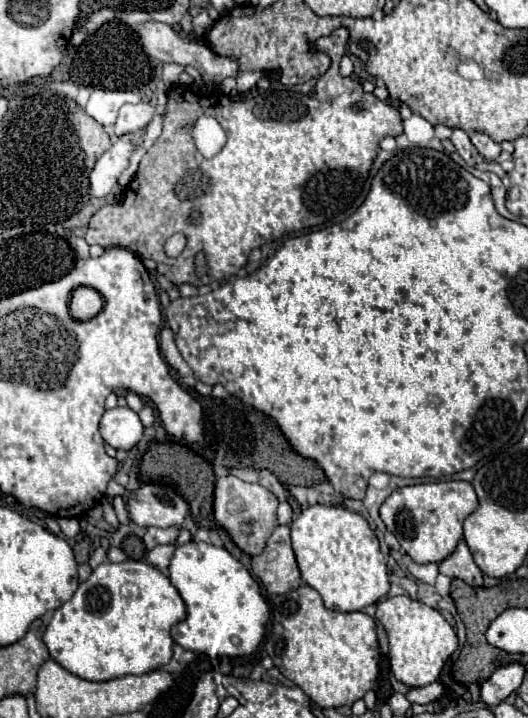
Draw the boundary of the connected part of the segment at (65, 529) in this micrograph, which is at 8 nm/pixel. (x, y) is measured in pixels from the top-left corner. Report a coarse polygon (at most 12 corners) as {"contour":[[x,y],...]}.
{"contour":[[58,518],[61,532],[73,538],[80,531],[75,518]]}

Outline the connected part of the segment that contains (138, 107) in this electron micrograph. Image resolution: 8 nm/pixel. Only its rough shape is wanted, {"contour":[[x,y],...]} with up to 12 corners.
{"contour":[[151,102],[123,106],[115,134],[143,130],[155,116]]}

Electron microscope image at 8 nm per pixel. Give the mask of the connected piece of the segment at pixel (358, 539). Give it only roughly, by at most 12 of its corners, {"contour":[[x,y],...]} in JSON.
{"contour":[[315,504],[291,522],[301,578],[329,610],[389,592],[369,522]]}

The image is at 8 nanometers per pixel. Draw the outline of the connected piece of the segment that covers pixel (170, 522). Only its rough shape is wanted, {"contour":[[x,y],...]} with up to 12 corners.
{"contour":[[161,484],[129,500],[139,526],[181,528],[187,502]]}

